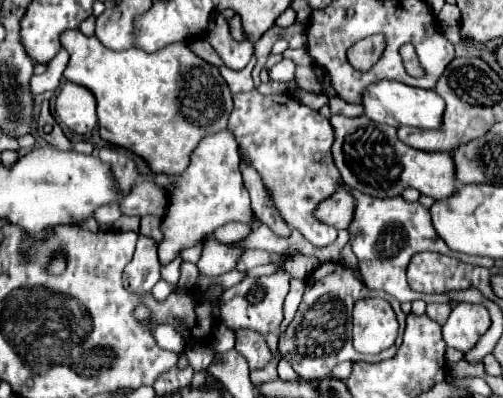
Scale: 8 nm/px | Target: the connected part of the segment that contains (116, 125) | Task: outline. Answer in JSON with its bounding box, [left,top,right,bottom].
[61,29,233,175]

